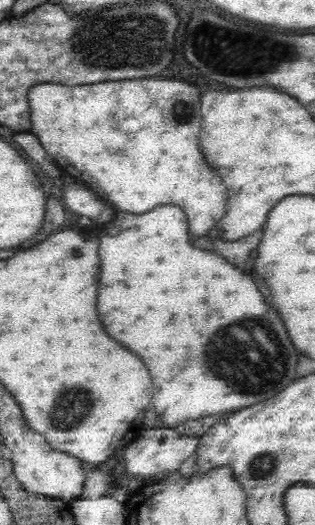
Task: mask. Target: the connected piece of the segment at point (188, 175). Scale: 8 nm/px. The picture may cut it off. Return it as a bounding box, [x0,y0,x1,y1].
[28,79,227,239]

